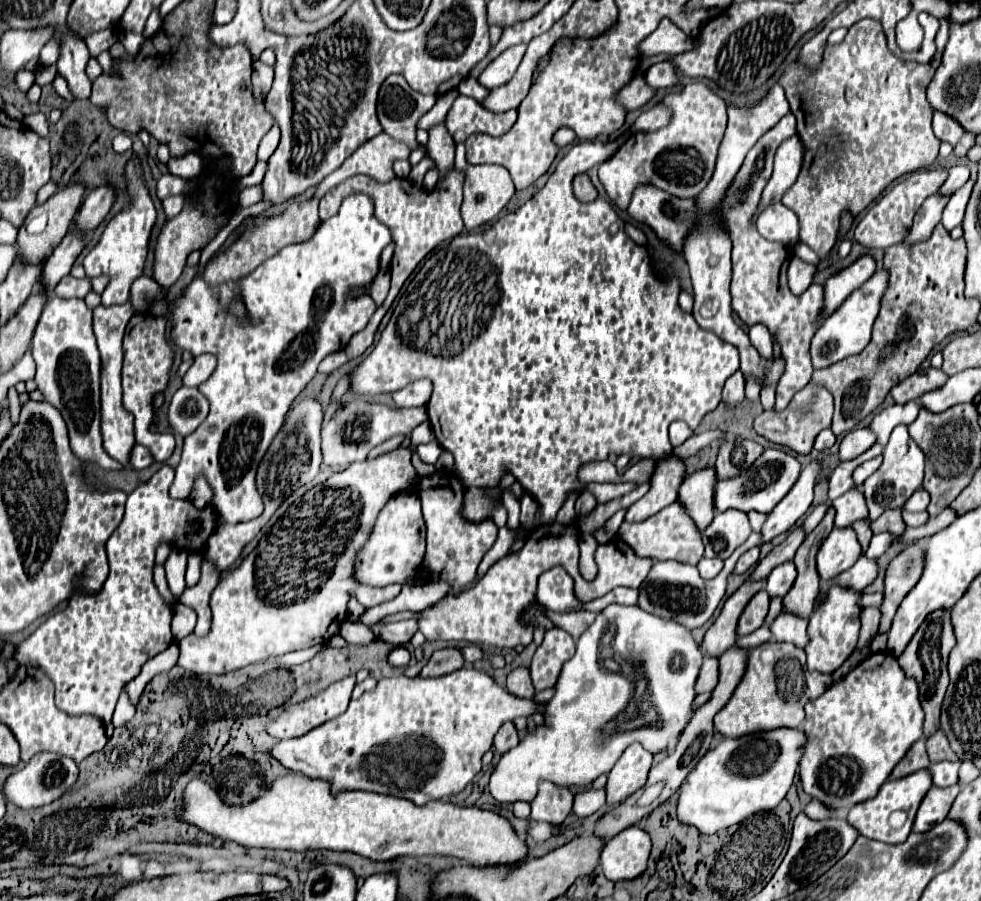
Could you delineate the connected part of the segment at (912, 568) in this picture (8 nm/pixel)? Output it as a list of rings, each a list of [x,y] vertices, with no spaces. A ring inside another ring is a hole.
[[[916,541],[890,561],[884,577],[884,601],[880,605],[882,619],[880,619],[878,633],[886,633],[890,629],[890,623],[898,605],[920,581],[920,575],[924,571],[924,559],[926,559],[924,555],[926,551],[922,543]]]

